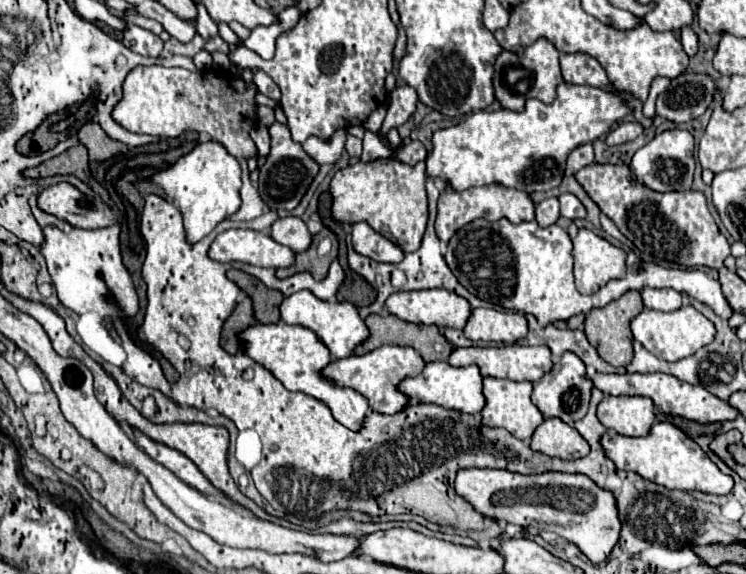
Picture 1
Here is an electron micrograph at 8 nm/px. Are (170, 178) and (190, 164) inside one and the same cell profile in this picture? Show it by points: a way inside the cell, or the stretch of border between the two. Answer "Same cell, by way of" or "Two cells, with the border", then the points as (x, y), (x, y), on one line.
Same cell, by way of (183, 177)

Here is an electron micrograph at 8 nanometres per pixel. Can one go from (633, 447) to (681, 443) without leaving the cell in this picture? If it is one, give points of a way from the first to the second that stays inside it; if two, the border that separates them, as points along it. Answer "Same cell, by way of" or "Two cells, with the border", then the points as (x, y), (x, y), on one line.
Same cell, by way of (658, 448)

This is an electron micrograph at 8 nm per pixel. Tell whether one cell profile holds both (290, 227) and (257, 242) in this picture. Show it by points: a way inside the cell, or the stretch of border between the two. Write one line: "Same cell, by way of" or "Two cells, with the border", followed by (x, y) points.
Two cells, with the border (269, 234), (274, 240), (276, 240), (276, 242), (279, 242), (280, 244), (283, 244), (284, 246), (291, 248), (295, 253), (297, 253)

